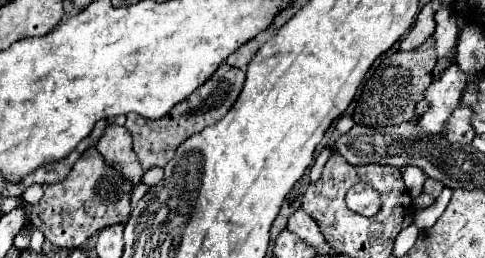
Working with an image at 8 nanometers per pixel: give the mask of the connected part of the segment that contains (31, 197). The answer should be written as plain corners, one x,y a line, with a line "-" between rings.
34,184
26,189
26,191
22,194
21,198
28,204
34,205
40,201
43,194
43,188
38,184

